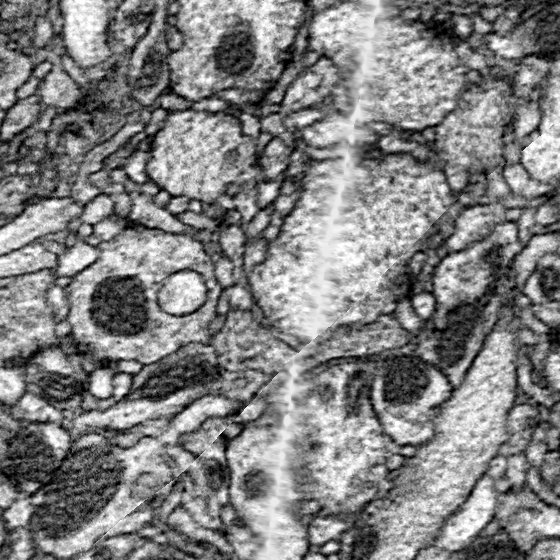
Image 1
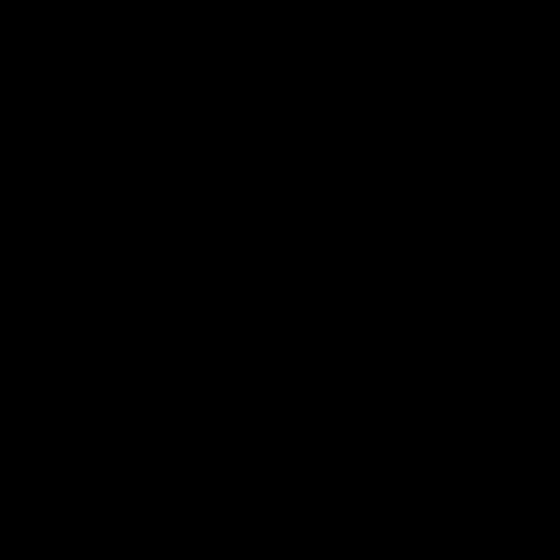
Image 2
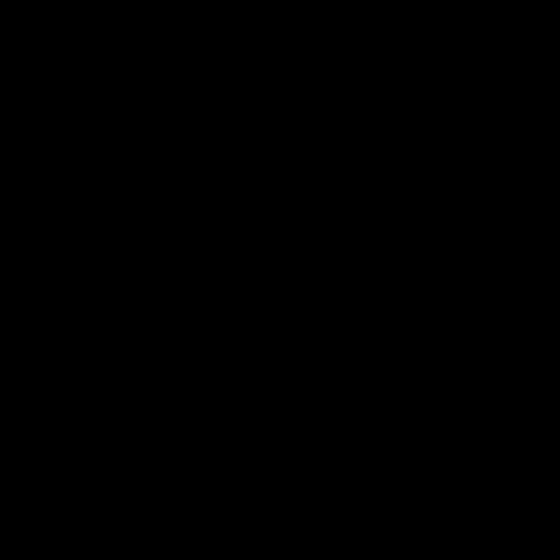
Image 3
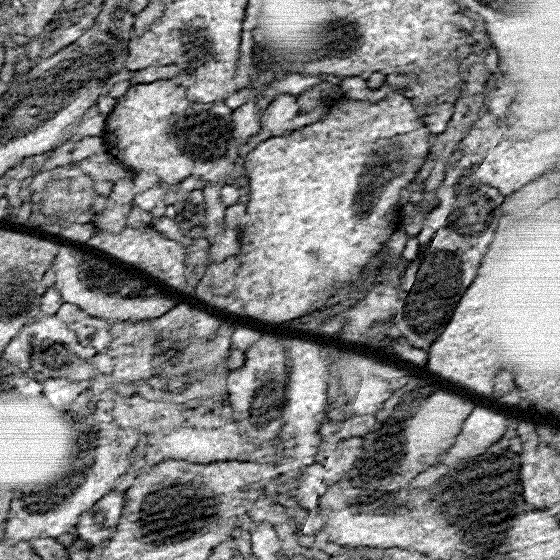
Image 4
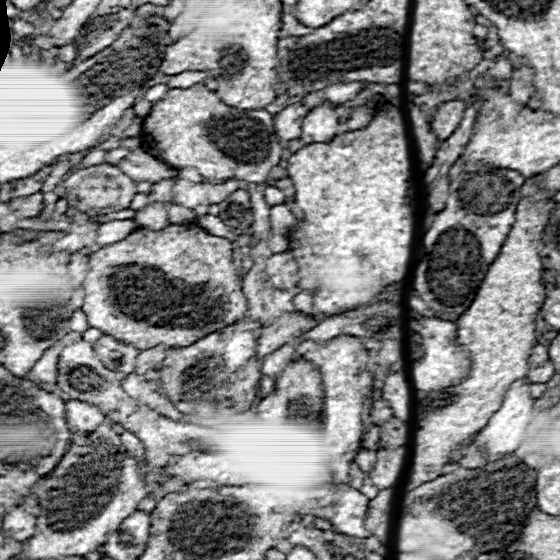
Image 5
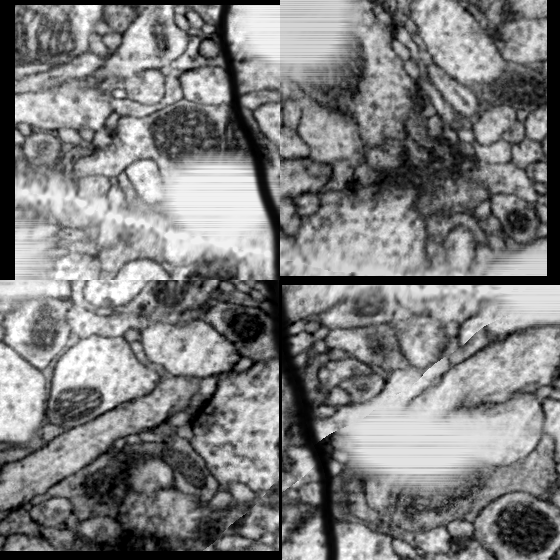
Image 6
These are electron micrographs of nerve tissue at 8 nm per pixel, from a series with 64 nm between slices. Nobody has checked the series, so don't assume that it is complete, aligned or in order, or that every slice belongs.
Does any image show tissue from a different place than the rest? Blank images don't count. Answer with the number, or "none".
6

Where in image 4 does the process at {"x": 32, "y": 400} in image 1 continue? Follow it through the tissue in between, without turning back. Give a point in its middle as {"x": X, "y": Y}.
{"x": 17, "y": 352}

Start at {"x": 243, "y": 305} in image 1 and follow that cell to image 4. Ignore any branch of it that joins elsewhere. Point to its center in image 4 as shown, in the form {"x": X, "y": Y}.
{"x": 223, "y": 273}

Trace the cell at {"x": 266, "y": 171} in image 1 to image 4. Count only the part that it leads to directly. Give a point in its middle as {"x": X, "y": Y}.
{"x": 245, "y": 122}

